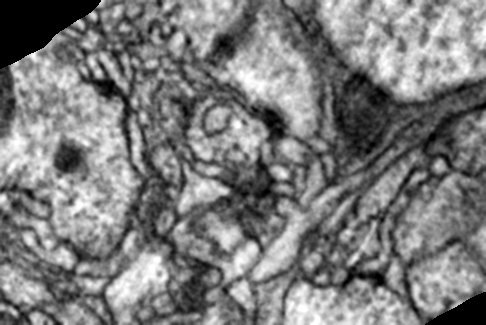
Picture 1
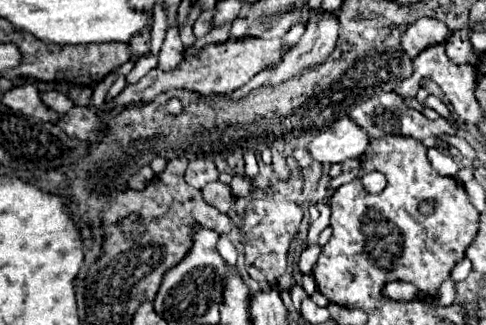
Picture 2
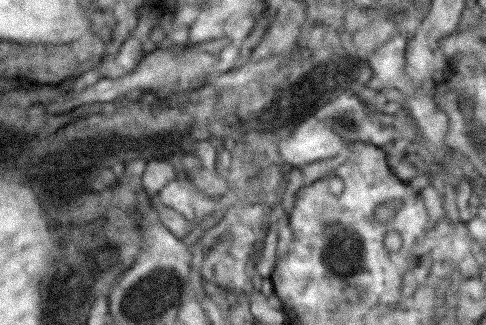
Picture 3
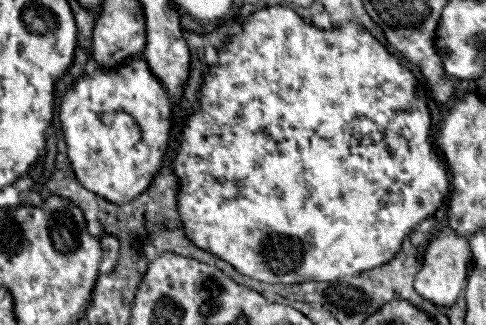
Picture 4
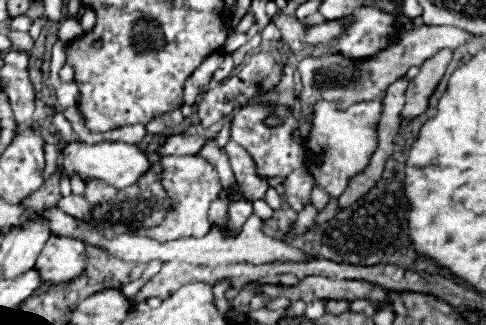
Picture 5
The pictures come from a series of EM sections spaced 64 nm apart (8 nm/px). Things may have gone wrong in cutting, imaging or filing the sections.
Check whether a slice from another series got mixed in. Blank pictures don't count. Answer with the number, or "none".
4

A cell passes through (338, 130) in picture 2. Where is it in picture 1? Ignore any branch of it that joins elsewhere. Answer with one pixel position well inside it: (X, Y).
(146, 276)

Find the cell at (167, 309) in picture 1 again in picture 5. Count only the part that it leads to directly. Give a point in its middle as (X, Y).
(96, 192)

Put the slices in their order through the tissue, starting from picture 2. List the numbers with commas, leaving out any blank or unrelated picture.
2, 3, 5, 1

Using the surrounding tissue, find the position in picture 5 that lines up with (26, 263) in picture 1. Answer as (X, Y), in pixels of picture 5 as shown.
(39, 69)

